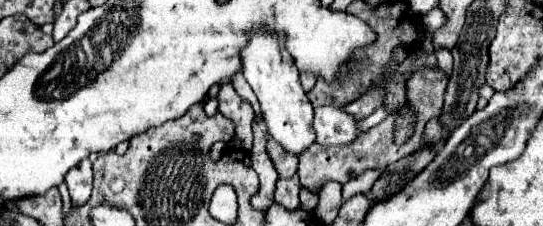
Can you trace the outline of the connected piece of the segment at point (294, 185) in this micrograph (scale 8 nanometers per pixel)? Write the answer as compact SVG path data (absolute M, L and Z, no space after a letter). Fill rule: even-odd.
M291 176L291 180L283 180L279 178L275 184L275 202L279 202L281 206L285 206L287 210L297 210L299 206L299 176Z

